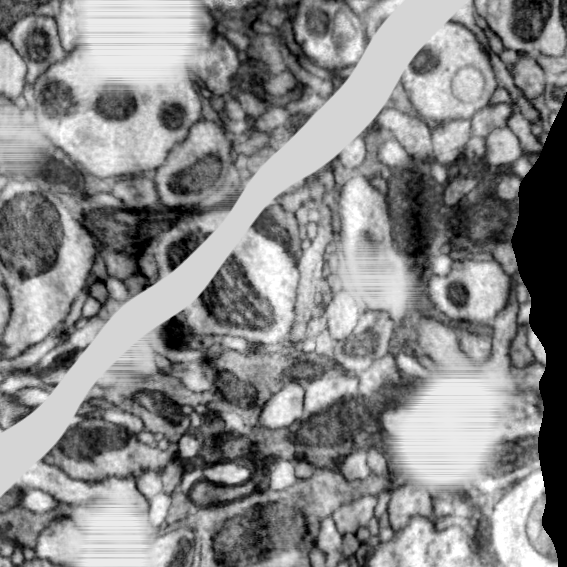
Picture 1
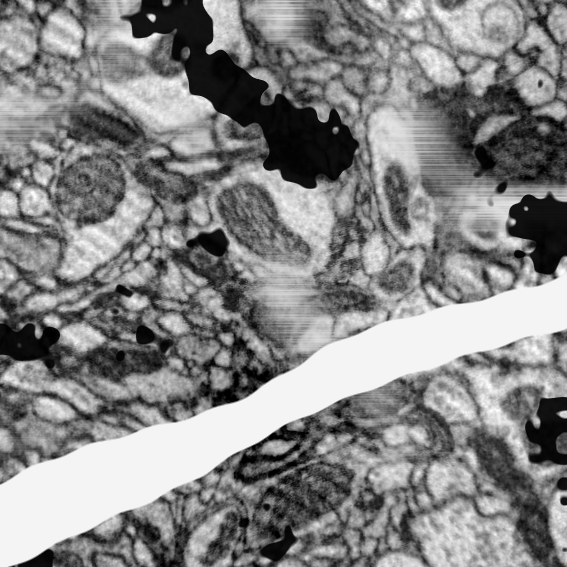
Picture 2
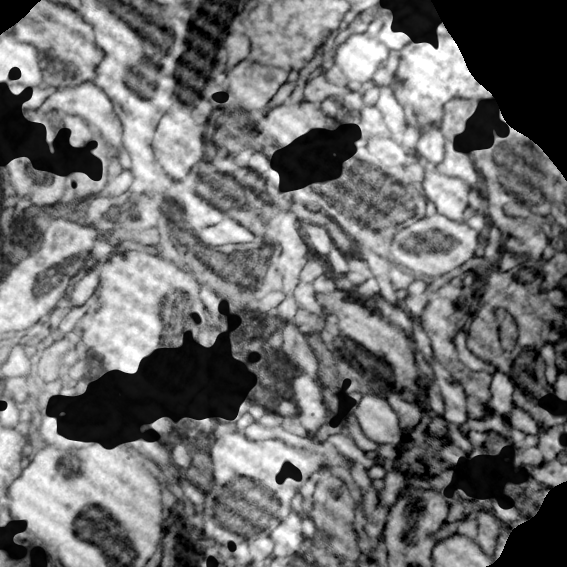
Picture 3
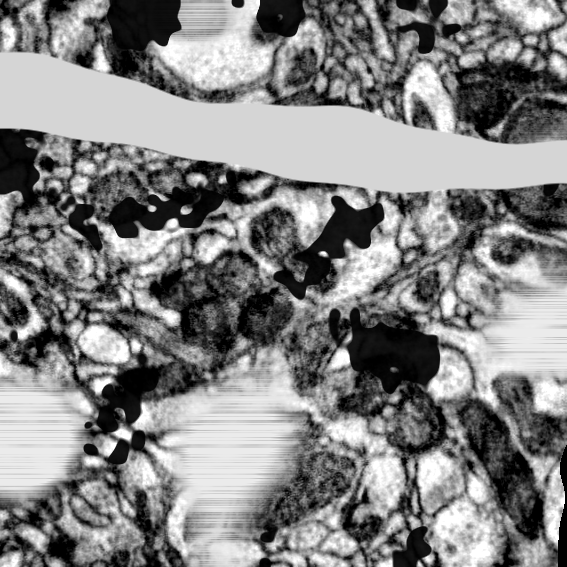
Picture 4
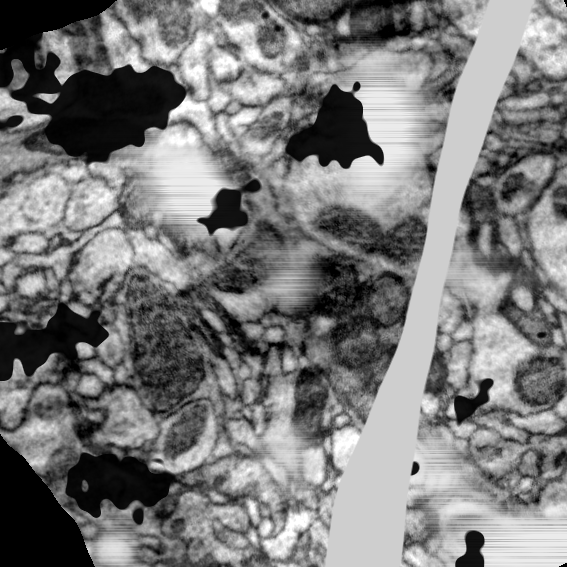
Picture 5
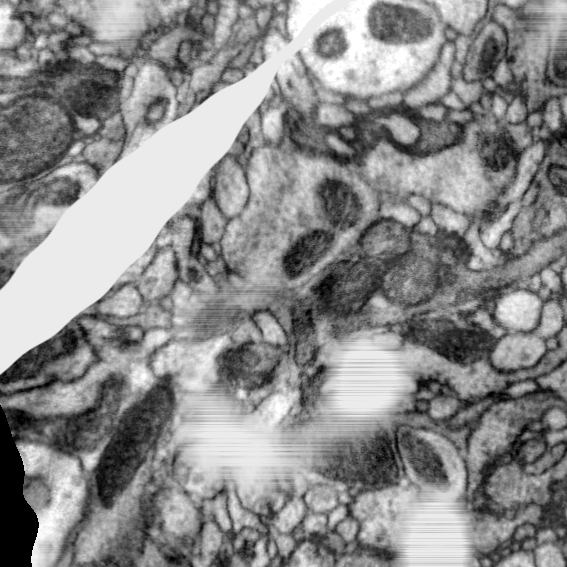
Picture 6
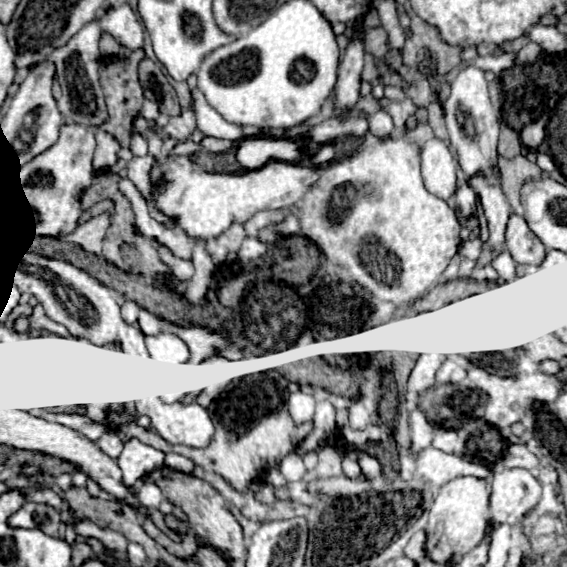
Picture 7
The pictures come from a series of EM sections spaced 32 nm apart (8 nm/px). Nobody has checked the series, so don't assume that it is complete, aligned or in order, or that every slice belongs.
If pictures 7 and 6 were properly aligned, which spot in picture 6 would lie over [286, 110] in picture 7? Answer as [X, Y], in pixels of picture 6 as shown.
[354, 78]

